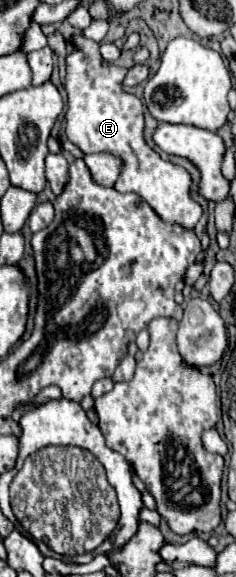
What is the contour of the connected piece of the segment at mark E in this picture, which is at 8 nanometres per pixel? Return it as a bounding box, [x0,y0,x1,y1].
[66,36,202,228]

